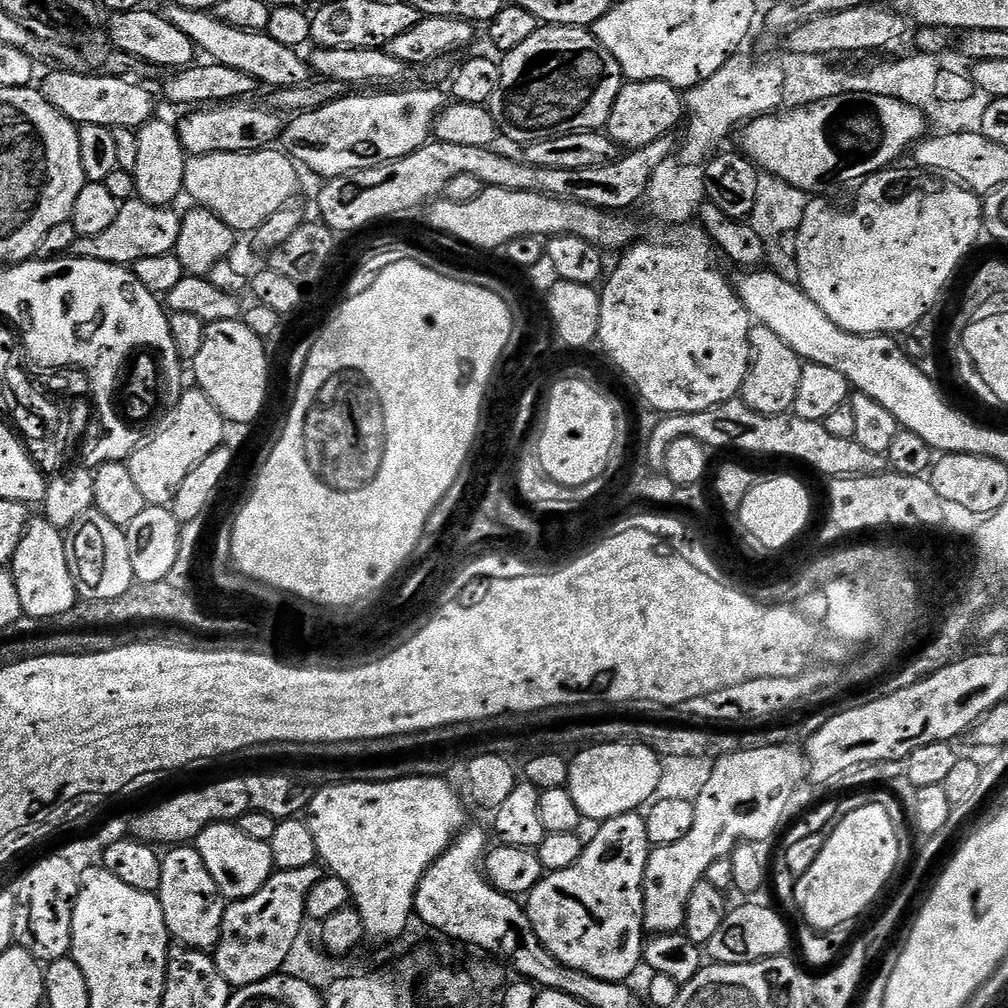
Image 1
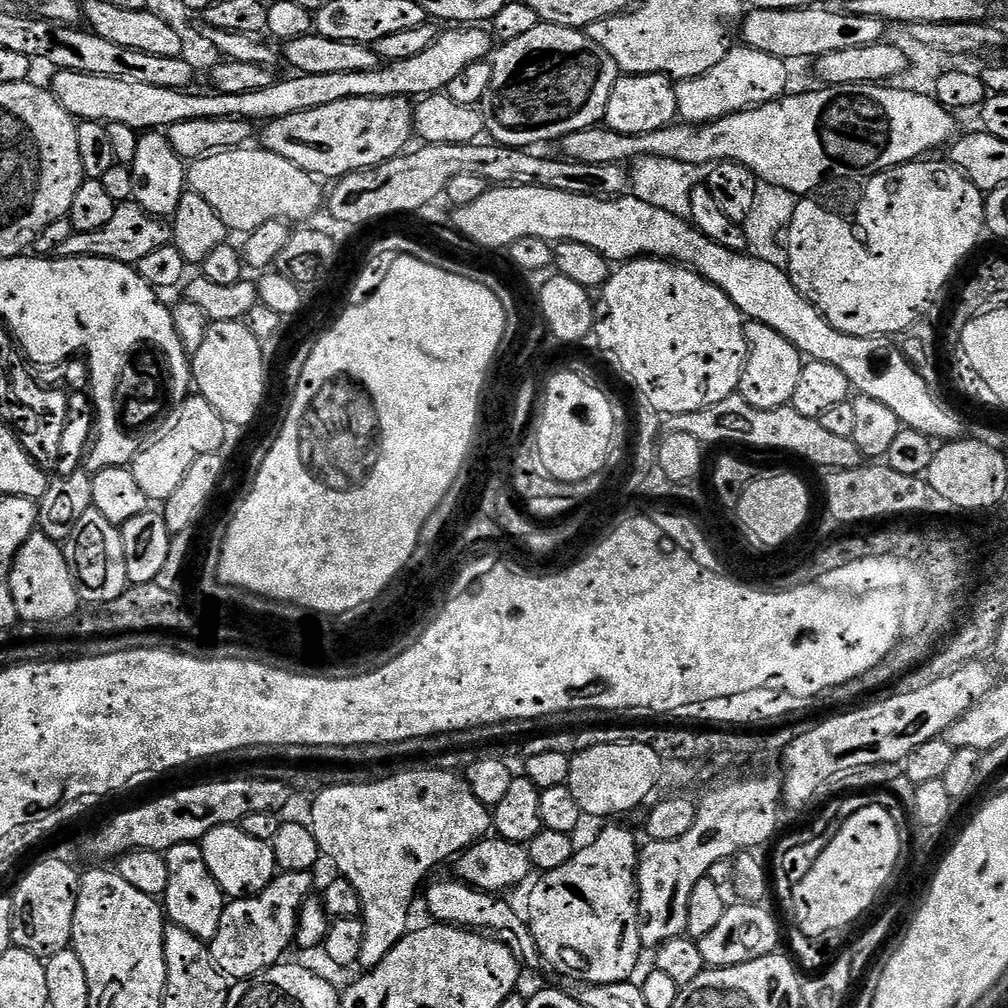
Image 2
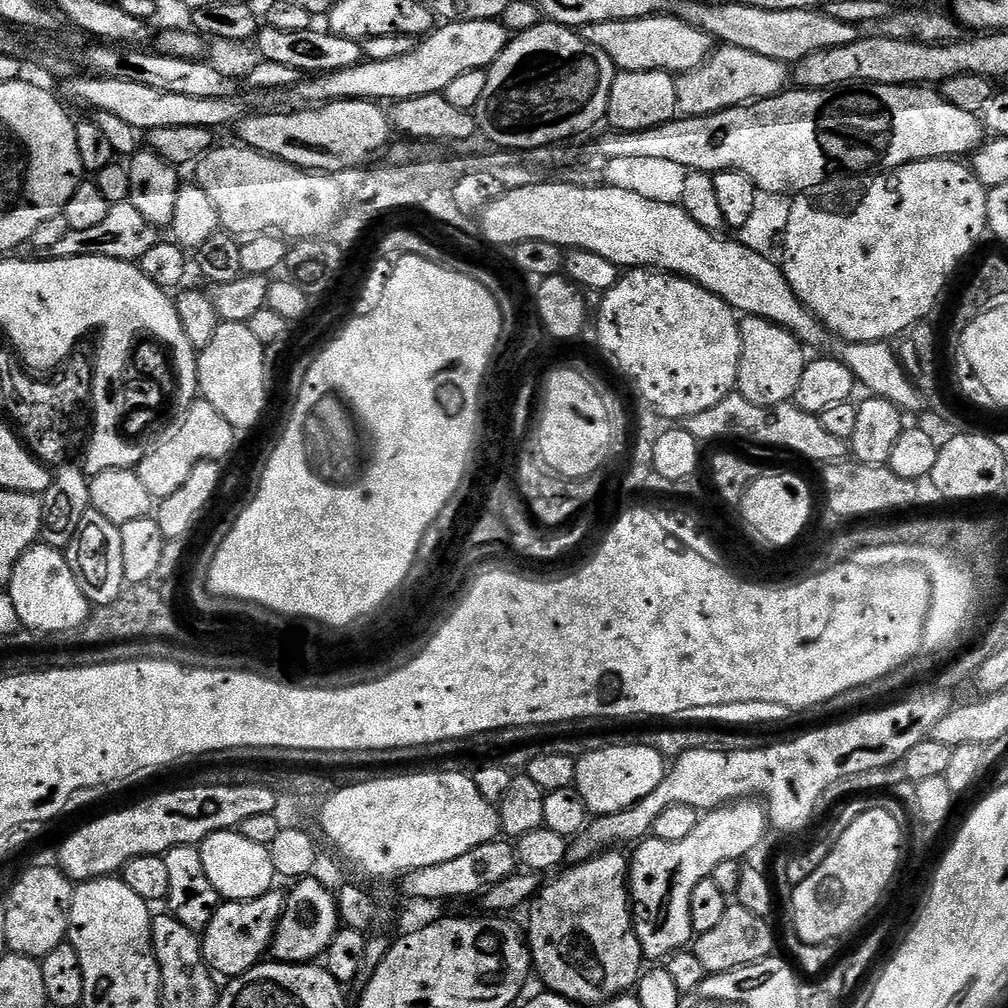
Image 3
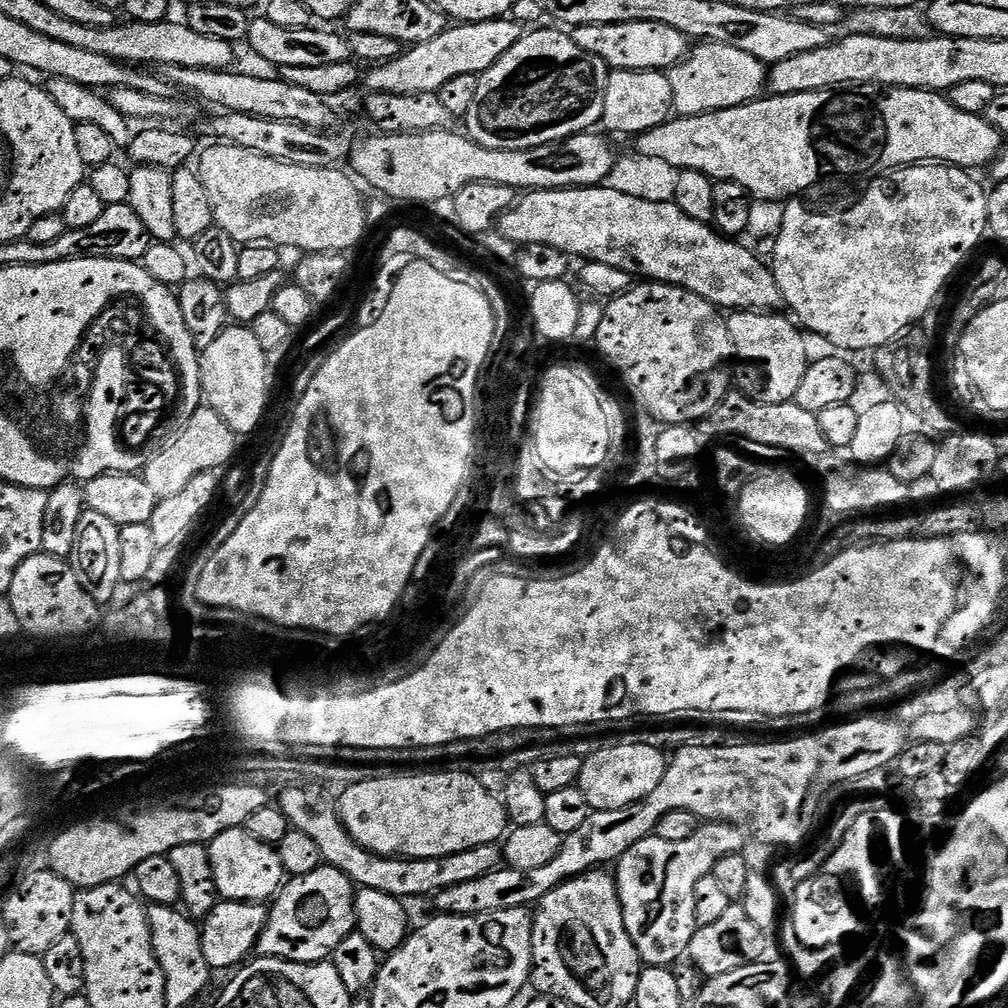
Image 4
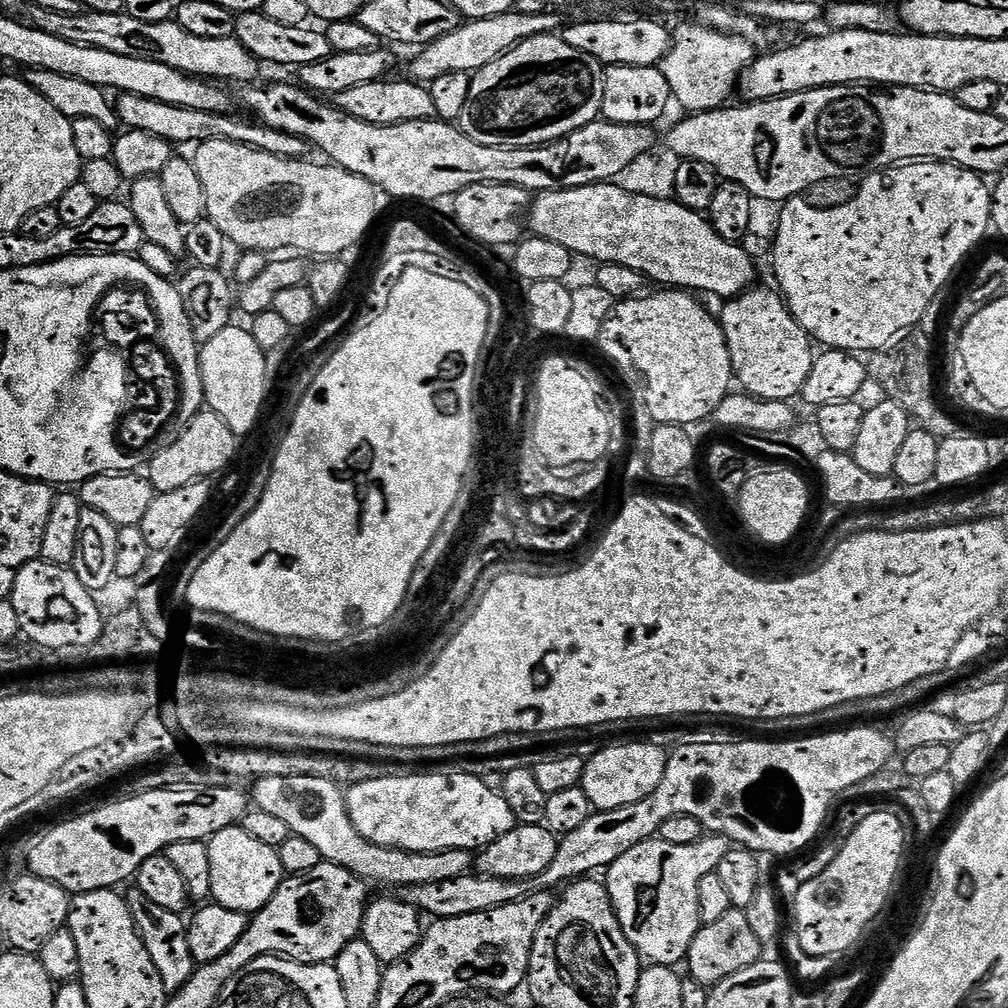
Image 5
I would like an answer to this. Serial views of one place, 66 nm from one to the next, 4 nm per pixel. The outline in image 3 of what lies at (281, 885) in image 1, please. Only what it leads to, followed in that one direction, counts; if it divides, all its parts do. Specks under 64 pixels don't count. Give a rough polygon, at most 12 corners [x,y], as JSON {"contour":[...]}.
{"contour":[[273,890],[221,903],[202,933],[217,977],[269,955],[285,899]]}

